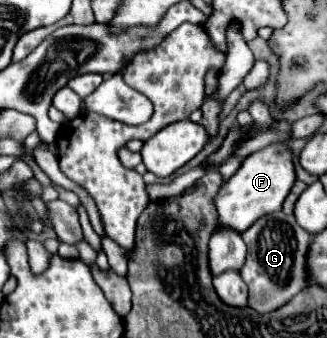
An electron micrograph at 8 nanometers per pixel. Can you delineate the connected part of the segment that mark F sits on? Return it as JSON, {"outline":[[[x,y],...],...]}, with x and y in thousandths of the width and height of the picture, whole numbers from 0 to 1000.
{"outline":[[[835,423],[798,447],[780,447],[743,476],[731,506],[664,565],[657,583],[664,678],[688,672],[725,689],[749,689],[792,642],[859,618],[896,541],[902,541],[902,506],[890,447],[872,429]]]}

